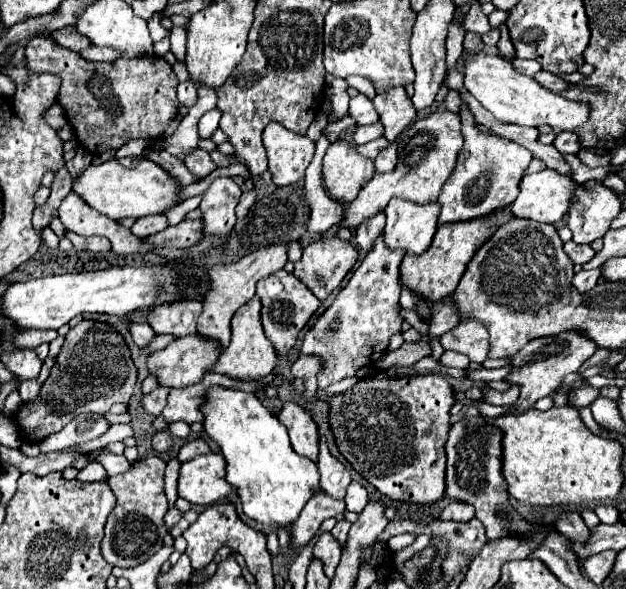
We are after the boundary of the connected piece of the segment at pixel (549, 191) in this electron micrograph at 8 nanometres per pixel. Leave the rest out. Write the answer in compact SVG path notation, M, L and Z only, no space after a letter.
M543 169L533 175L525 175L519 183L519 197L511 205L513 217L533 219L539 223L557 223L569 209L575 179Z

